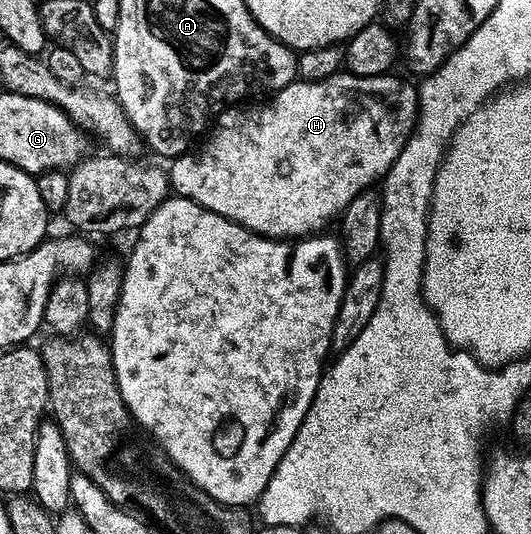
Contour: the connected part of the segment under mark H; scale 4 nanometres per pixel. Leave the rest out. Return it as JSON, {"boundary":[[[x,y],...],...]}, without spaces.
{"boundary":[[[341,69],[334,75],[327,76],[326,79],[308,80],[299,78],[284,89],[273,92],[269,98],[259,103],[262,103],[259,107],[235,105],[226,108],[221,115],[217,116],[209,134],[201,140],[201,143],[203,142],[202,148],[200,148],[200,143],[197,149],[185,151],[184,154],[173,156],[169,160],[168,174],[170,186],[175,196],[196,201],[204,209],[212,209],[212,213],[220,213],[220,217],[231,219],[233,223],[247,227],[249,231],[264,235],[268,239],[293,241],[304,239],[307,235],[319,234],[323,229],[329,228],[326,226],[333,219],[335,222],[346,210],[346,206],[359,193],[371,190],[385,176],[390,166],[396,161],[396,157],[400,157],[404,145],[410,139],[410,134],[414,132],[414,124],[418,122],[418,87],[415,84],[405,83],[402,79],[397,79],[394,73],[378,76],[356,76],[347,69]]]}

